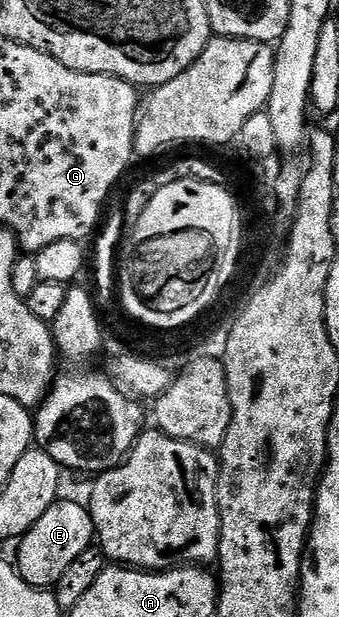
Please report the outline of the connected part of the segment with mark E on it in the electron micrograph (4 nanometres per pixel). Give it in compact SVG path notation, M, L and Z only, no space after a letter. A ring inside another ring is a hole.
M60 498L56 500L37 522L18 541L19 560L17 567L21 578L29 582L29 586L44 590L54 589L57 578L65 574L65 570L85 550L92 547L96 539L95 523L91 517L91 509L86 503L78 504L75 500Z

